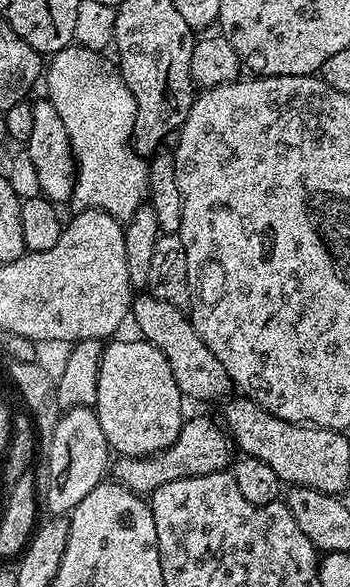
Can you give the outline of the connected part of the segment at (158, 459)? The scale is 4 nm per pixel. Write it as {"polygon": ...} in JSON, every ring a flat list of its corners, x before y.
{"polygon":[[187,416,180,427,180,435,176,435,176,443,169,445,164,451,154,453,151,457,119,456,118,462,115,460,112,465,113,476,119,485,128,487,134,493,149,495,164,487,164,483,172,483,176,479,212,475,229,470,232,465,230,434,217,420,215,421,210,417]]}

